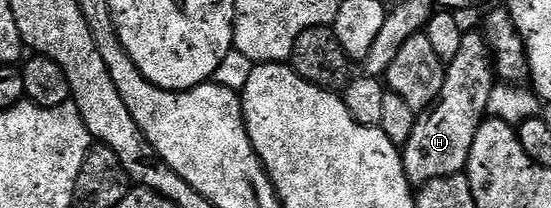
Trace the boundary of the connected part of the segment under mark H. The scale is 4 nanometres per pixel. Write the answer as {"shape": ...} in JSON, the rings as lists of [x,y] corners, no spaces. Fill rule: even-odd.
{"shape":[[[467,31],[456,58],[446,64],[444,86],[438,99],[417,117],[411,137],[401,149],[402,165],[411,185],[421,186],[436,178],[465,173],[476,130],[487,119],[489,95],[496,83],[494,62],[485,35]]]}

